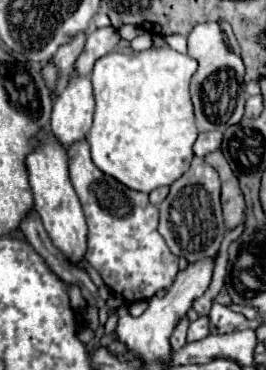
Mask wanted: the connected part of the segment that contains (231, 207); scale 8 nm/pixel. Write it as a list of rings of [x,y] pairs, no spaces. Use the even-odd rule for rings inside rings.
[[[216,150],[204,158],[210,166],[214,166],[222,180],[222,210],[224,210],[224,222],[228,230],[234,230],[238,224],[244,222],[244,196],[240,190],[240,184],[236,176],[232,174],[226,158],[222,156],[222,150]]]

